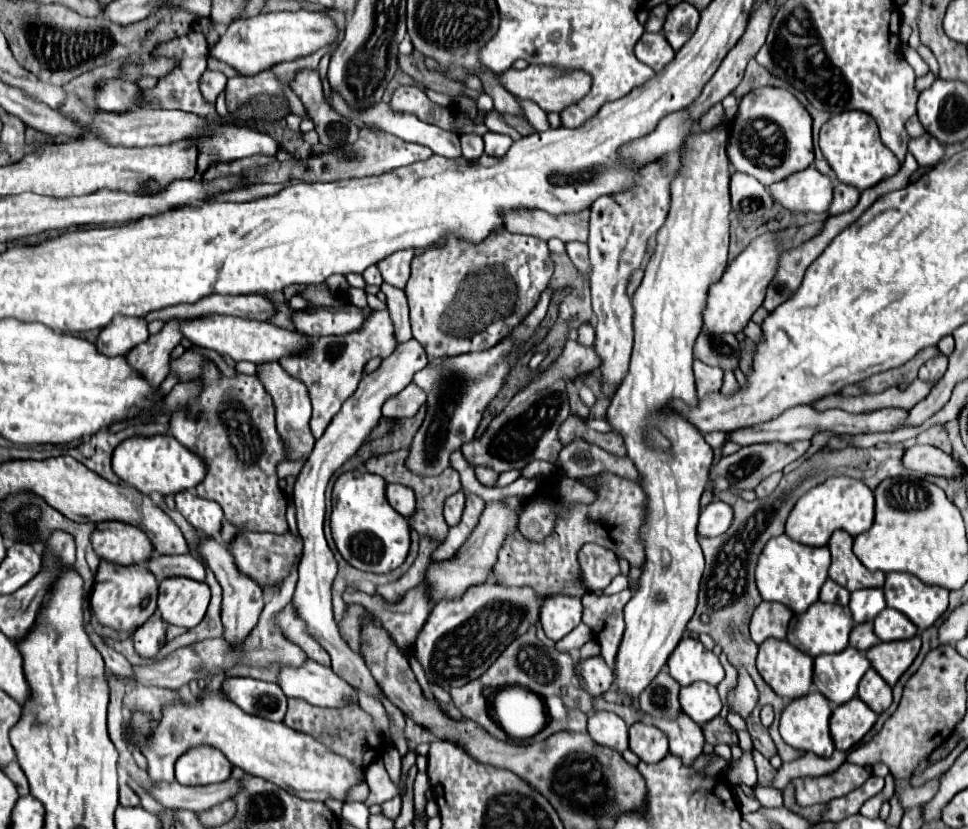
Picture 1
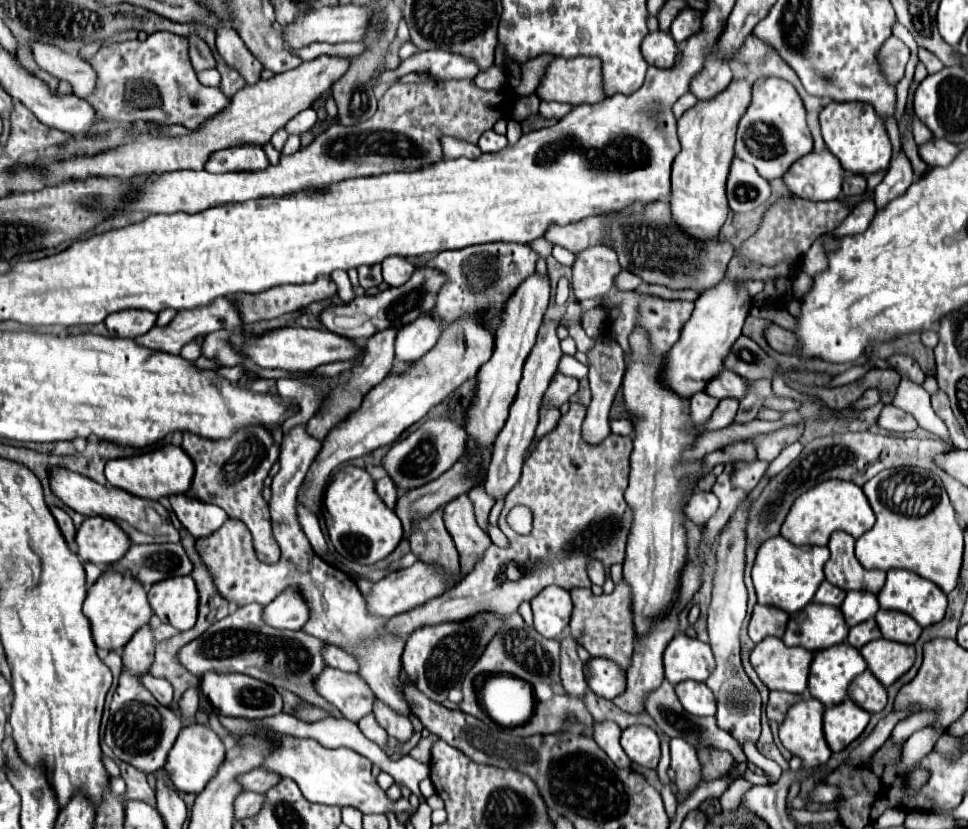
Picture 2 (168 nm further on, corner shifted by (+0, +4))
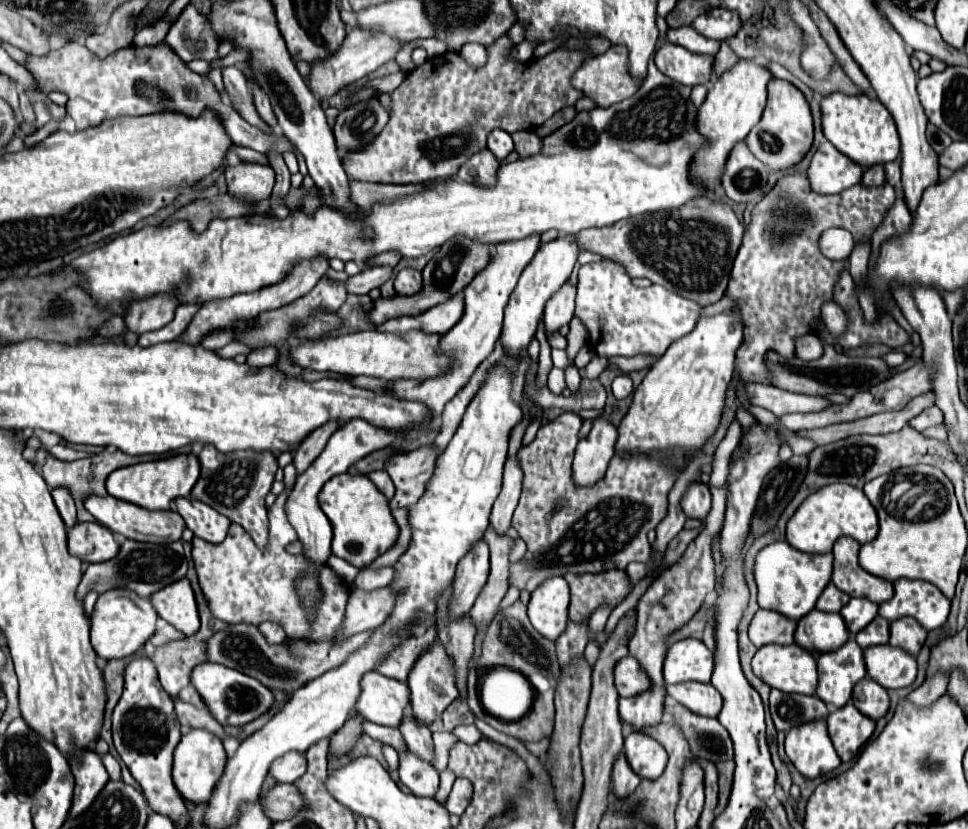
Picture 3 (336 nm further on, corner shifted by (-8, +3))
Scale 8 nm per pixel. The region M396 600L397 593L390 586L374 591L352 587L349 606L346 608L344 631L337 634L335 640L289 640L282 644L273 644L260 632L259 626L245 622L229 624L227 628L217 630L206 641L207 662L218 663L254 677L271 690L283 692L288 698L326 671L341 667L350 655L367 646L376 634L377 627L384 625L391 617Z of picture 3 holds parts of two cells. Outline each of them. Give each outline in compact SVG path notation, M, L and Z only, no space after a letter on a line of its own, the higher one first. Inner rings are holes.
M390 586L365 591L352 587L349 606L346 608L345 626L336 640L384 625L396 606L397 593Z
M245 622L229 624L227 628L217 630L206 641L207 662L218 663L254 677L271 690L283 692L288 698L326 671L341 667L350 655L367 646L375 634L376 631L370 629L339 641L289 640L282 644L273 644L260 632L259 626Z

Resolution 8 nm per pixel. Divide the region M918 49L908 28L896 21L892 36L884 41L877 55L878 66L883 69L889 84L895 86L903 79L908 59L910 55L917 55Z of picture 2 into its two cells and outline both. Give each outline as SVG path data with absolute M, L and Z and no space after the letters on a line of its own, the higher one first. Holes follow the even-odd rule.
M895 22L894 26L892 28L892 35L898 37L902 42L906 44L906 46L910 50L911 55L917 55L919 47L916 44L916 41L914 40L914 36L910 34L910 31L908 28L906 28L903 24L900 24L900 22Z
M890 36L882 44L877 55L877 62L892 86L895 86L903 79L910 55L909 48L896 36Z

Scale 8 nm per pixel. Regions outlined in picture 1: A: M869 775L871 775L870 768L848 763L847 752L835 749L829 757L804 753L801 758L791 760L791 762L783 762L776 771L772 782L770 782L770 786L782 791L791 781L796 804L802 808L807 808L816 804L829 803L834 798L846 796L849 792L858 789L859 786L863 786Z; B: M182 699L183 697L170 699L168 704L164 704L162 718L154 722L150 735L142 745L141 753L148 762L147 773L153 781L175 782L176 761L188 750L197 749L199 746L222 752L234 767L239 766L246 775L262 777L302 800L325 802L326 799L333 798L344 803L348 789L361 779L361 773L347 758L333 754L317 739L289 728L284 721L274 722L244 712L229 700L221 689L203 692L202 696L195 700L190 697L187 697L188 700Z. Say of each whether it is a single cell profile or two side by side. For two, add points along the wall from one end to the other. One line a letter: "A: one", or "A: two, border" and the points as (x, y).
A: two, border (846, 761), (828, 773), (815, 776), (799, 776), (791, 781)
B: one

